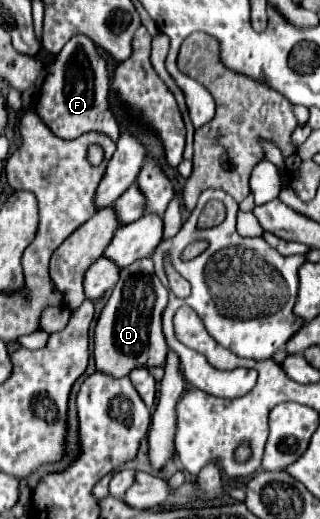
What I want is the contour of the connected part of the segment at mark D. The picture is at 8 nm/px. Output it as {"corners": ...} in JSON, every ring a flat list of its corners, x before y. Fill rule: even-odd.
{"corners":[[142,258,120,272,120,280,114,286,94,330,94,360,96,370,114,378,126,376,138,366,164,366,168,346,162,334,162,310,168,304,168,290,154,274,150,258],[140,358,146,362,140,364]]}

